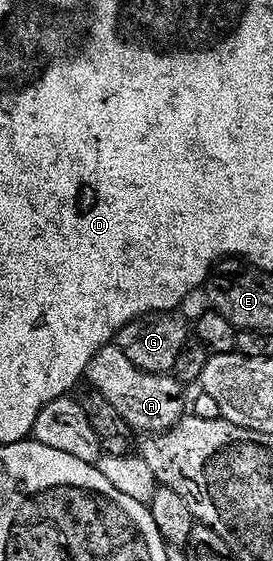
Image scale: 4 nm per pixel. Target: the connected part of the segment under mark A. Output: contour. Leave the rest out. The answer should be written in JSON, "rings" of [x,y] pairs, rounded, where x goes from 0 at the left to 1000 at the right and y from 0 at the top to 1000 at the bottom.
{"rings":[[[425,615],[377,617],[337,638],[315,668],[330,686],[418,724],[432,742],[516,774],[604,772],[681,738],[681,713],[626,665],[553,667],[513,660],[440,626]]]}

